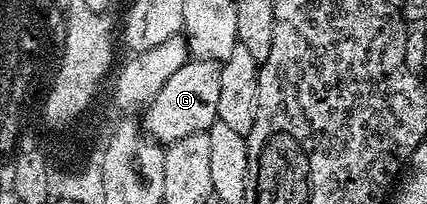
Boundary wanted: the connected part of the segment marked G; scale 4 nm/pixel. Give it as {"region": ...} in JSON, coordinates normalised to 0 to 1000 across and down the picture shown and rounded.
{"region":[[[452,284],[431,309],[417,358],[398,373],[398,397],[370,436],[365,471],[335,529],[333,623],[354,676],[377,711],[415,701],[426,672],[482,652],[511,598],[511,397],[515,309],[494,289]]]}

